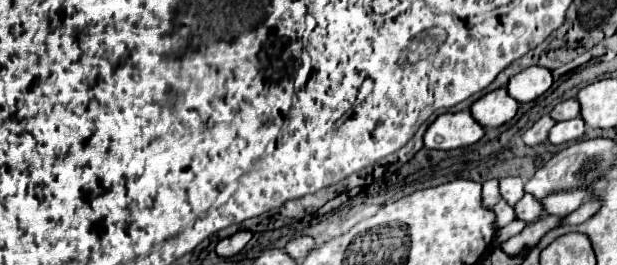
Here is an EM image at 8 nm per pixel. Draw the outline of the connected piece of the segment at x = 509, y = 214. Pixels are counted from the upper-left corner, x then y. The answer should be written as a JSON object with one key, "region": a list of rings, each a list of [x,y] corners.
{"region":[[[503,199],[495,205],[493,211],[496,214],[496,224],[498,229],[503,228],[516,218],[513,207],[506,201],[503,201]]]}

